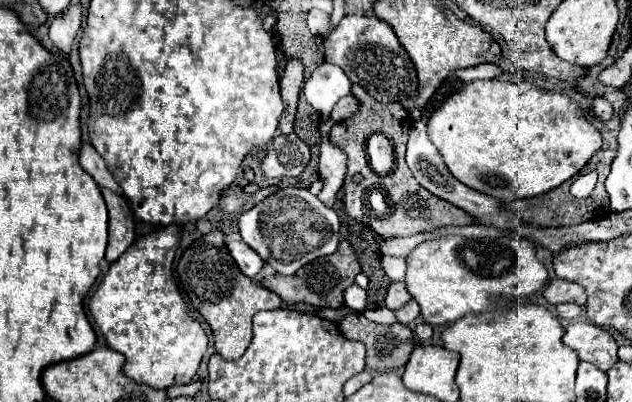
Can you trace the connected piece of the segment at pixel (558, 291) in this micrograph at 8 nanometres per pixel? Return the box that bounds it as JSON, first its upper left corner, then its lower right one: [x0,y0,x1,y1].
[543,279,587,305]

